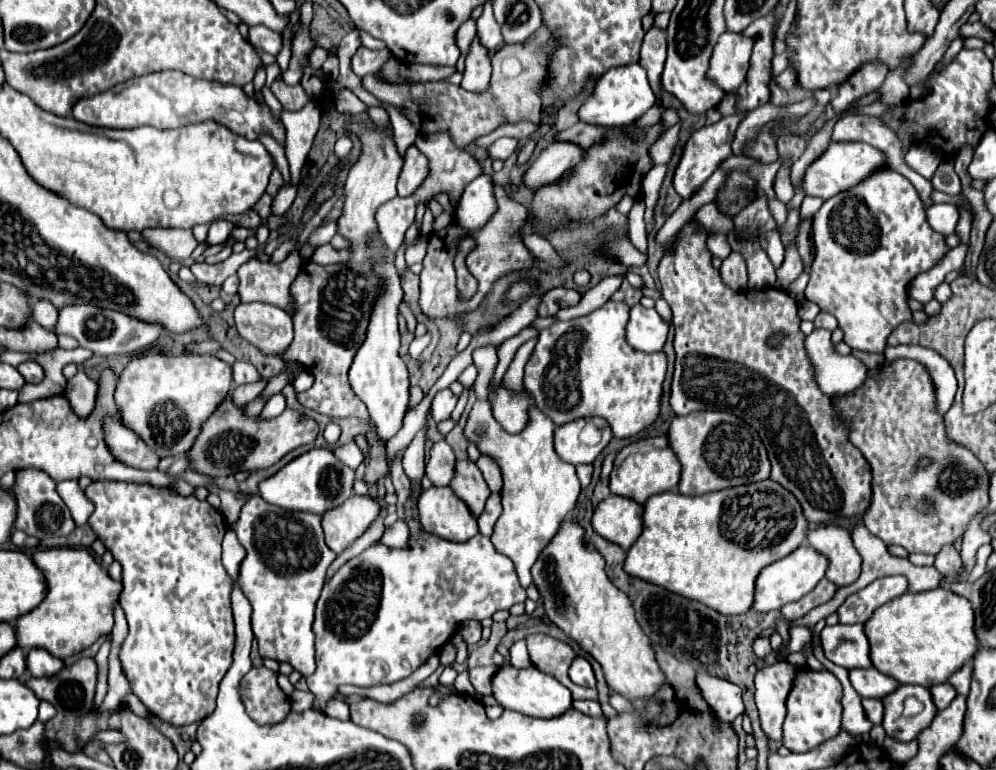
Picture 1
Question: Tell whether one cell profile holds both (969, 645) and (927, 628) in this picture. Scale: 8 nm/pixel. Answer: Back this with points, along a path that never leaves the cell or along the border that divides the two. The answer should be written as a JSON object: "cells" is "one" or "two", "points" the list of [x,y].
{"cells":"one","points":[[967,648]]}

